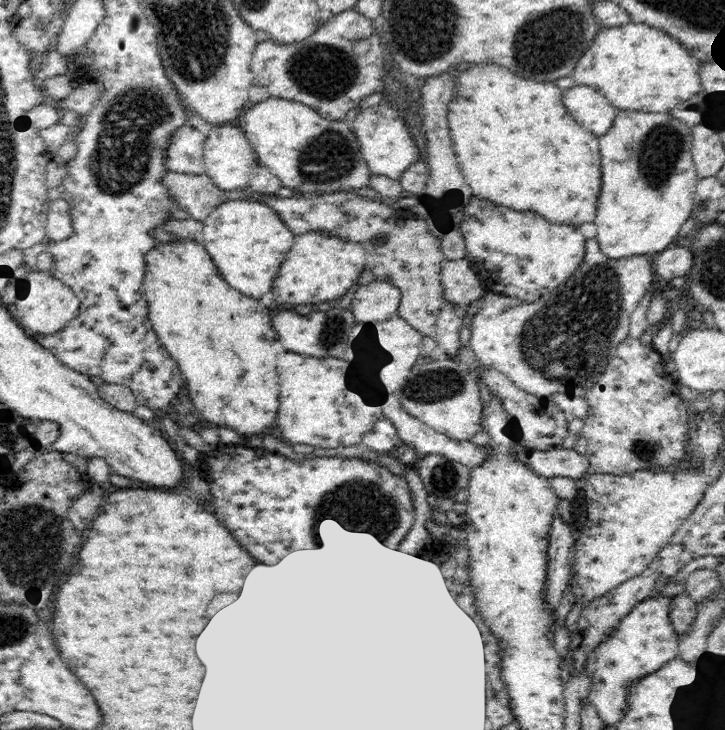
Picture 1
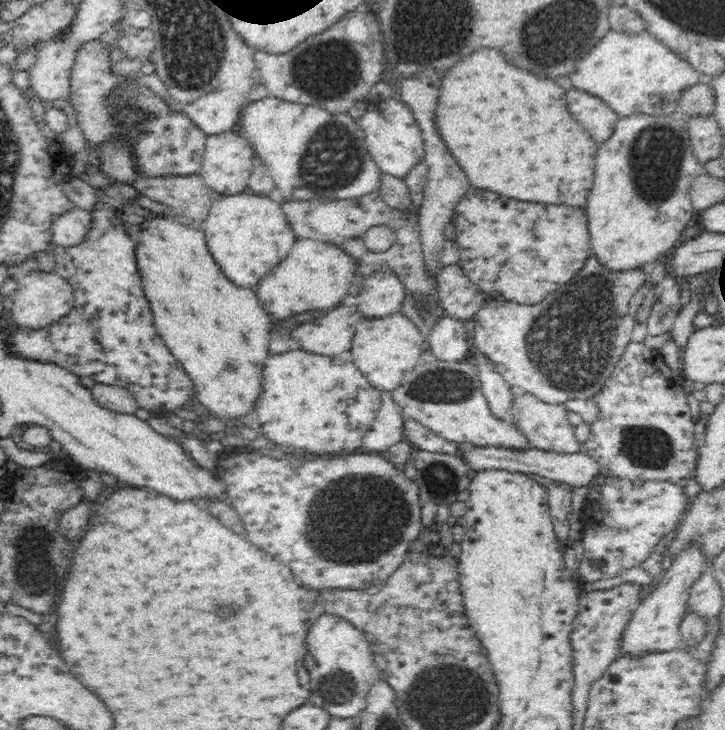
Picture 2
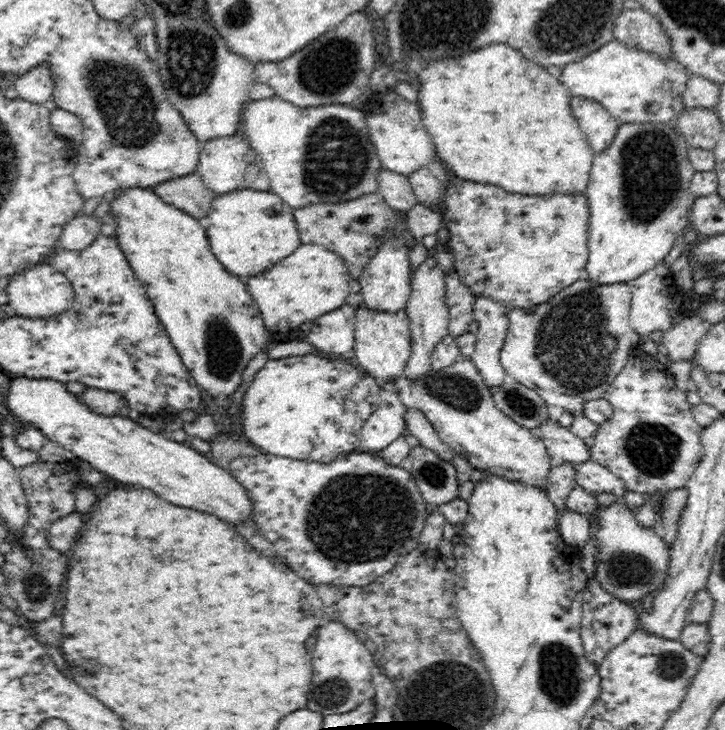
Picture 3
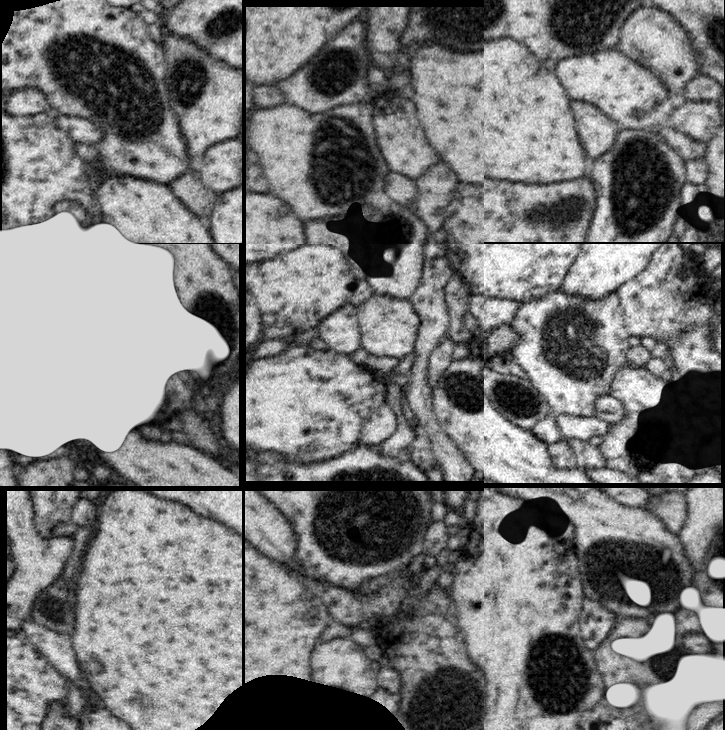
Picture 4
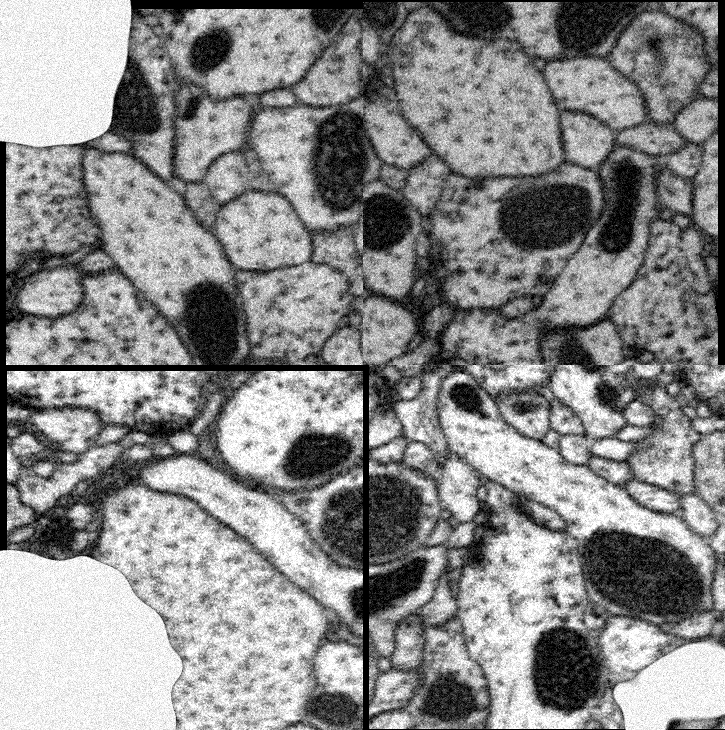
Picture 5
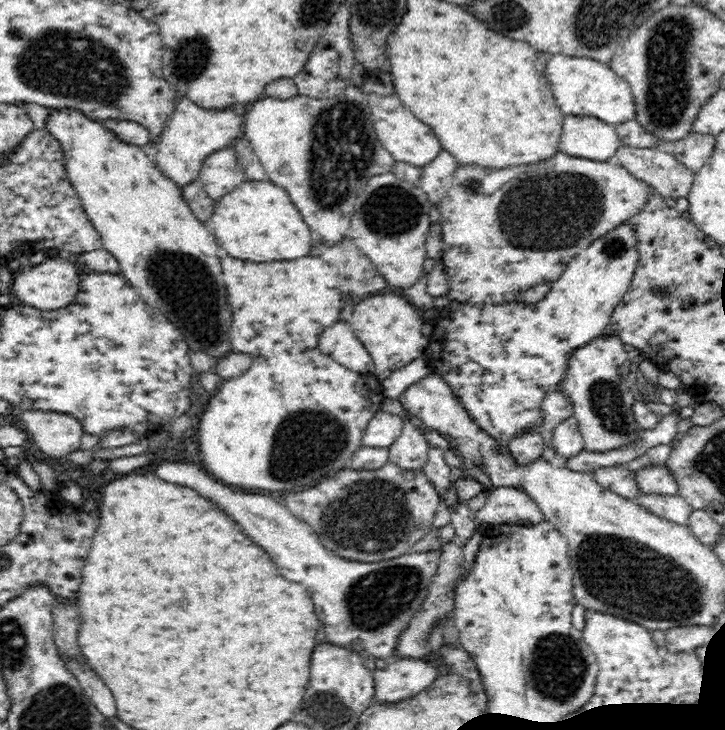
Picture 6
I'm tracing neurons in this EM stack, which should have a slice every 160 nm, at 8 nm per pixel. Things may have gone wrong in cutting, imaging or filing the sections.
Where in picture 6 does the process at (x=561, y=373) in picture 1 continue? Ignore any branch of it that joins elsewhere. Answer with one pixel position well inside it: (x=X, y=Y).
(x=602, y=407)

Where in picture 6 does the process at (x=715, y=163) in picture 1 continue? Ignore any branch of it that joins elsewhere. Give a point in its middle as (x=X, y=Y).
(x=721, y=110)

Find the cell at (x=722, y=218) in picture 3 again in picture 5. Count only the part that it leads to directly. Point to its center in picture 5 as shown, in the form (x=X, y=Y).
(x=676, y=194)

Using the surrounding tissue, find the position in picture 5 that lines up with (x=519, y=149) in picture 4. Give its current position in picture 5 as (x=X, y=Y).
(x=512, y=153)

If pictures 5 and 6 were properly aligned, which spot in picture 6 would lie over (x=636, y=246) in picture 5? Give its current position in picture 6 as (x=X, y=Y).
(x=644, y=244)

